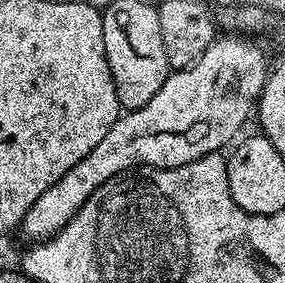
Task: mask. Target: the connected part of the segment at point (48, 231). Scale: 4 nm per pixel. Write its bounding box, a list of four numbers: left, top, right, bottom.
[20,36,268,243]

